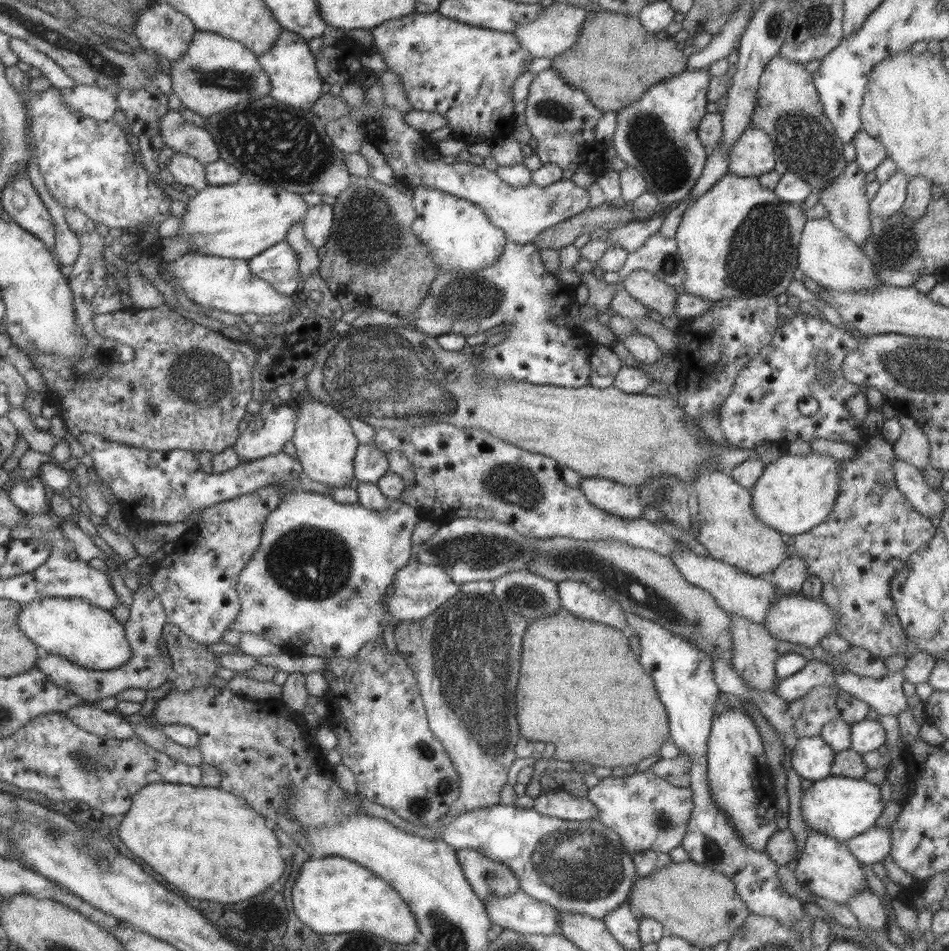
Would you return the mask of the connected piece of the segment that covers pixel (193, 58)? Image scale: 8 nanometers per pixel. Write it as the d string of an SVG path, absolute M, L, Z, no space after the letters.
M199 30L193 34L189 46L179 55L179 58L169 61L169 79L171 90L178 96L182 106L193 110L201 117L215 114L215 111L228 109L239 102L267 96L270 91L269 77L261 69L261 65L257 63L257 57L254 52L229 38Z

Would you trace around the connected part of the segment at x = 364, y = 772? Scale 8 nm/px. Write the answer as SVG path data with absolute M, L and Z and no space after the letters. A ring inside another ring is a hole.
M379 636L376 639L364 642L363 646L360 646L359 650L356 650L355 654L352 654L350 657L344 657L343 655L325 657L326 663L320 672L326 682L326 689L323 691L324 696L321 700L328 706L328 716L324 720L324 723L328 725L329 730L331 730L338 739L334 749L337 751L337 754L339 754L340 764L347 767L354 775L357 794L360 797L367 798L367 800L371 802L375 802L375 804L390 808L399 818L412 824L414 824L415 821L419 821L425 825L429 825L437 819L443 818L450 809L450 806L459 796L459 775L453 764L451 764L451 760L449 760L449 756L447 756L443 745L431 730L429 730L426 712L417 686L417 679L413 674L413 669L405 660L403 653L397 650L393 653L389 652L381 636Z

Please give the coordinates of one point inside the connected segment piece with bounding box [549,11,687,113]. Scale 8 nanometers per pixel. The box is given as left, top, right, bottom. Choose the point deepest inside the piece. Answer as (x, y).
(613, 60)

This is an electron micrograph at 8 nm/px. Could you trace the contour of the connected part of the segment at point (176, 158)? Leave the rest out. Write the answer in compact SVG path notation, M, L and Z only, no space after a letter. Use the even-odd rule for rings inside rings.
M174 151L164 167L173 177L173 181L183 186L191 186L195 191L208 185L205 180L204 165L185 153Z

